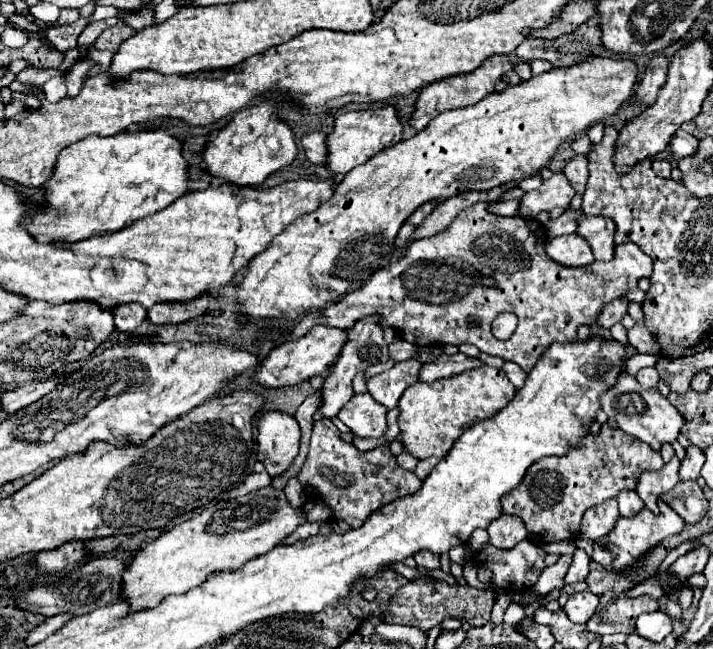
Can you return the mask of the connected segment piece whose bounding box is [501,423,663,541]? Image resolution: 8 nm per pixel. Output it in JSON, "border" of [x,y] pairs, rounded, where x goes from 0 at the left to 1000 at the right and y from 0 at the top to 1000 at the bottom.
{"border":[[[846,652],[837,670],[820,670],[798,701],[748,713],[736,738],[731,738],[731,750],[703,766],[703,781],[708,794],[731,797],[736,815],[762,834],[798,834],[812,824],[815,797],[826,781],[865,766],[874,753],[891,753],[902,726],[921,726],[927,716],[927,701],[907,683],[896,676],[888,680],[888,673],[874,664]]]}

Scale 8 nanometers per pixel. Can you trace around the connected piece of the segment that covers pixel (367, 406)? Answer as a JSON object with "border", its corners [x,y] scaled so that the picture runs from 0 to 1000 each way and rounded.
{"border":[[[518,606],[495,609],[495,615],[475,633],[475,646],[501,673],[537,673],[543,630],[534,627]]]}

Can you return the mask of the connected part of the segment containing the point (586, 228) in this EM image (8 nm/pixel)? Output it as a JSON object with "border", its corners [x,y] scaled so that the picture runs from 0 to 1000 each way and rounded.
{"border":[[[818,331],[809,337],[809,362],[815,362],[837,402],[854,402],[860,399],[860,359],[863,359],[863,344],[851,334],[826,334]]]}

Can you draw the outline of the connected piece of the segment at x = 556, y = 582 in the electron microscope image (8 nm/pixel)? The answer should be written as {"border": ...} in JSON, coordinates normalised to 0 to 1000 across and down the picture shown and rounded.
{"border":[[[787,855],[778,871],[764,874],[764,880],[759,883],[759,889],[756,889],[753,901],[748,904],[748,911],[753,917],[764,917],[764,914],[770,914],[776,908],[787,908],[792,901],[790,889],[792,889],[798,871],[801,871],[801,855]]]}

